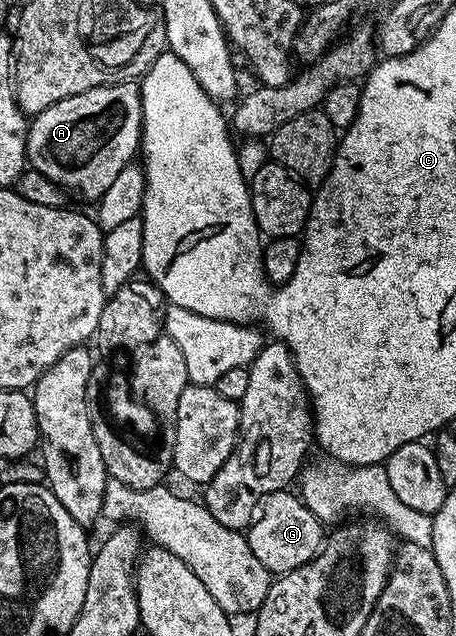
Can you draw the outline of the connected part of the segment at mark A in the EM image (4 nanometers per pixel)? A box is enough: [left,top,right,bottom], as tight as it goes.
[25,78,141,202]

